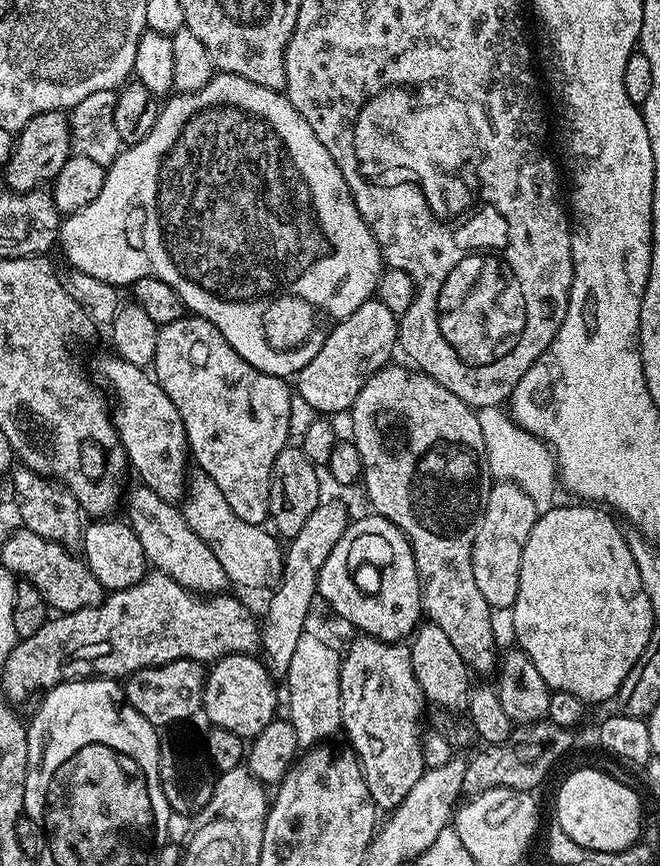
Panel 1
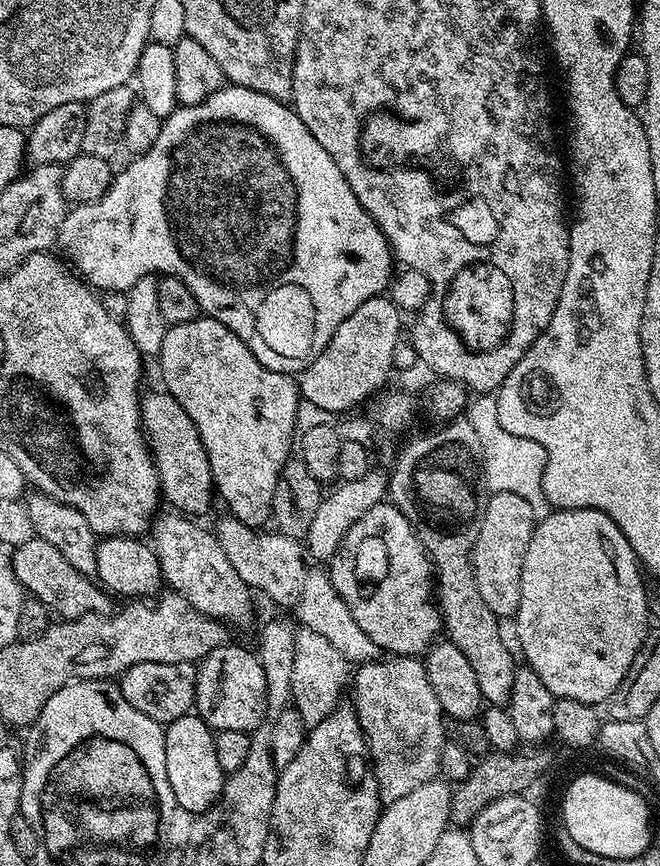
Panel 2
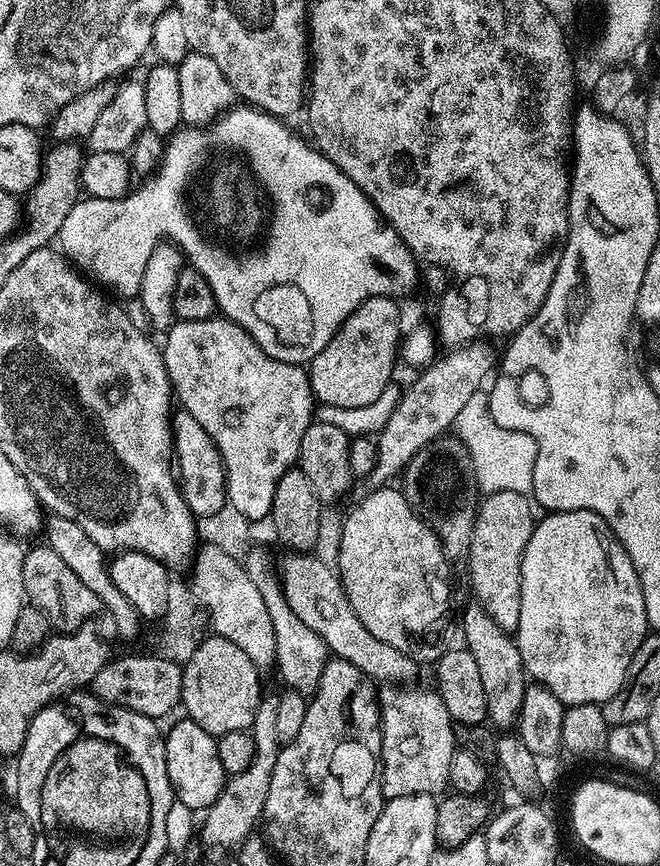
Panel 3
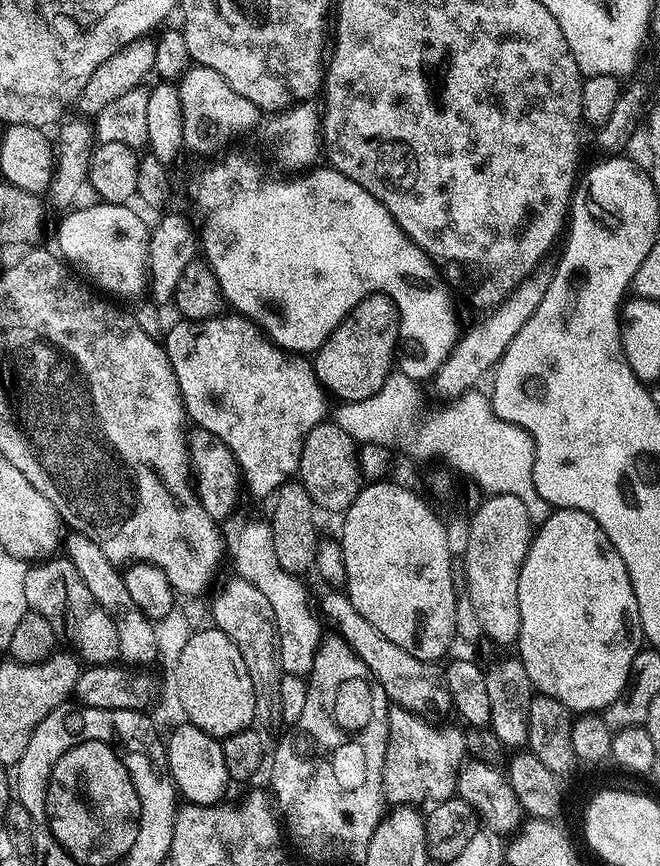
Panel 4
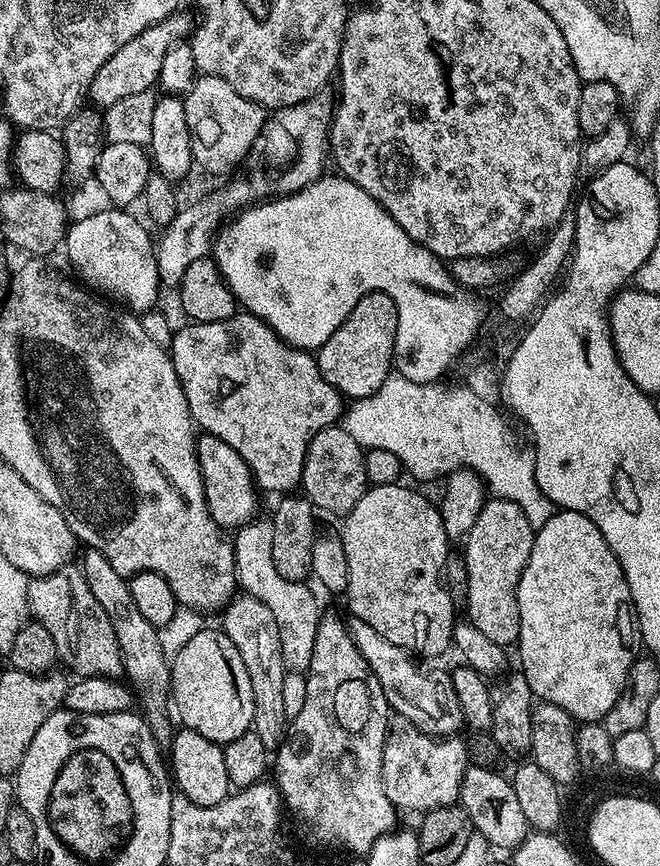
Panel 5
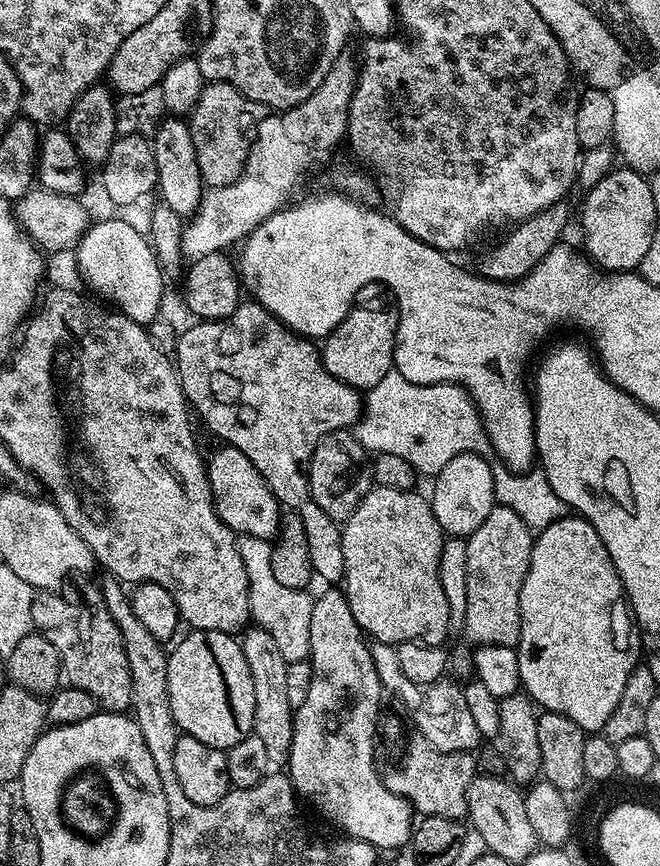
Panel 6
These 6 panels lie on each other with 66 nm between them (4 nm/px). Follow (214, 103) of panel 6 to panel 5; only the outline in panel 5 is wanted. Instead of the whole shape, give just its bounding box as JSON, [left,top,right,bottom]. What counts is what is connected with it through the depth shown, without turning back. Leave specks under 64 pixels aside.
[182,75,266,172]

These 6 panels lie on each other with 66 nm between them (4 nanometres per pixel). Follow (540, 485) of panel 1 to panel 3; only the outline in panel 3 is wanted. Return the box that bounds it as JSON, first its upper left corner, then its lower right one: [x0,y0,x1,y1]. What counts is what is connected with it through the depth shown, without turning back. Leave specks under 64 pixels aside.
[455,390,536,497]

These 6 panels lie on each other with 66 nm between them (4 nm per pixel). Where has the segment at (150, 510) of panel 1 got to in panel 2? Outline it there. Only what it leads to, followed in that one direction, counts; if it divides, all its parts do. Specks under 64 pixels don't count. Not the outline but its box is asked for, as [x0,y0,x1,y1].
[150,511,253,626]

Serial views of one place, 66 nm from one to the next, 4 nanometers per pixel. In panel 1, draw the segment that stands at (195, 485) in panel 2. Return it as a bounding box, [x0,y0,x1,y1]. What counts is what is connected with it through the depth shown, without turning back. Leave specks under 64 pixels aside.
[96,355,190,501]

